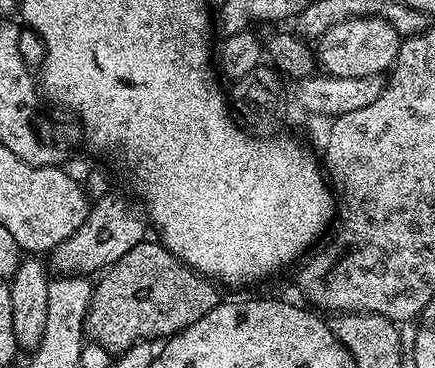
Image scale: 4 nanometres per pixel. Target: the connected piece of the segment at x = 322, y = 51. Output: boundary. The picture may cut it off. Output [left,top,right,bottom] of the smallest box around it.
[316,16,399,76]

